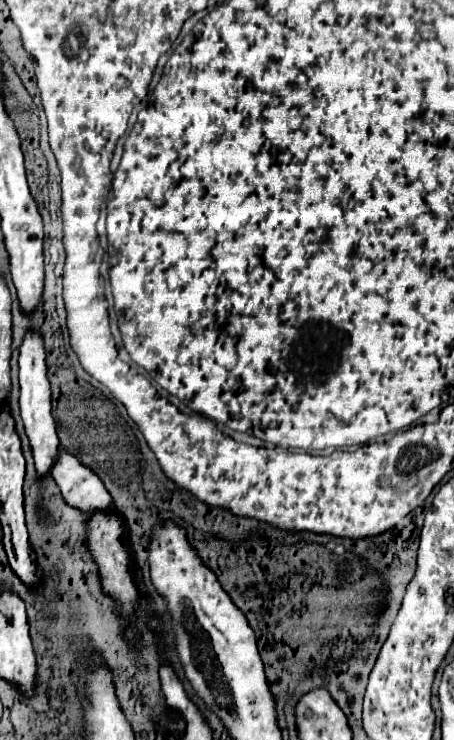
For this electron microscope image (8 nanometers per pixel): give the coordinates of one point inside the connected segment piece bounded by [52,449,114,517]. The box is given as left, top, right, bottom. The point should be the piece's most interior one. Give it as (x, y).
(80, 488)

